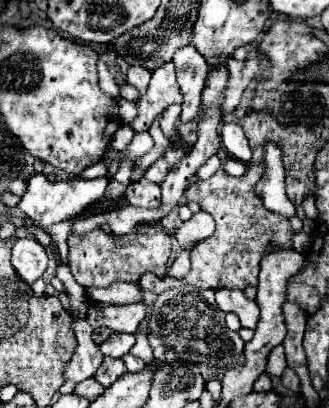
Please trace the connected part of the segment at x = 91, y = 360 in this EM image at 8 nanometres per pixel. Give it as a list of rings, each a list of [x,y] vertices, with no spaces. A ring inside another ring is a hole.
[[[77,320],[73,332],[79,340],[79,348],[73,352],[71,360],[67,362],[63,378],[69,382],[81,382],[97,372],[97,368],[103,362],[103,354],[99,352],[99,346],[91,338],[93,328],[89,326],[87,320]]]

